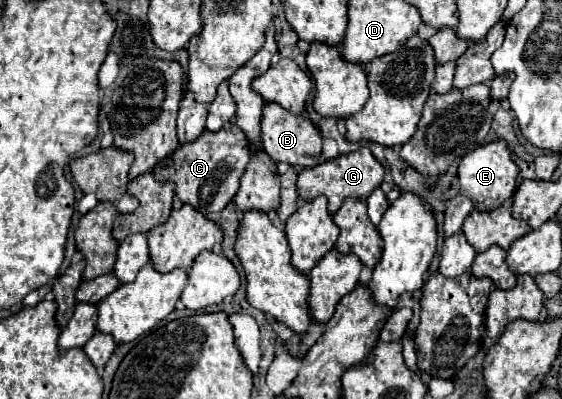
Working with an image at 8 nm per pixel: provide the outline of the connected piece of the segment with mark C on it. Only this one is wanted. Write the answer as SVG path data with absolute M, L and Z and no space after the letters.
M225 81L217 89L217 97L209 107L209 117L207 117L209 131L205 129L193 143L181 145L173 155L165 157L153 169L159 181L173 181L175 195L183 203L191 203L193 207L199 207L201 213L221 211L221 207L233 201L235 193L239 191L239 181L243 177L243 171L247 169L247 163L251 159L251 149L245 133L237 127L235 121L229 121L233 119L233 115L235 115L235 101L229 93L229 83Z

